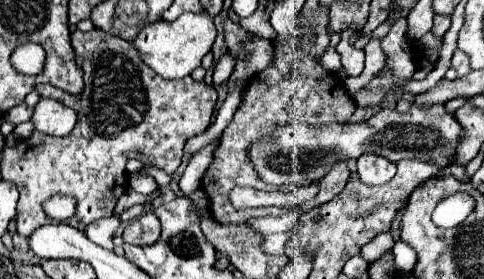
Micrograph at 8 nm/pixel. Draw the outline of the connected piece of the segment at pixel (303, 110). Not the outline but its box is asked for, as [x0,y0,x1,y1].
[202,36,356,224]

